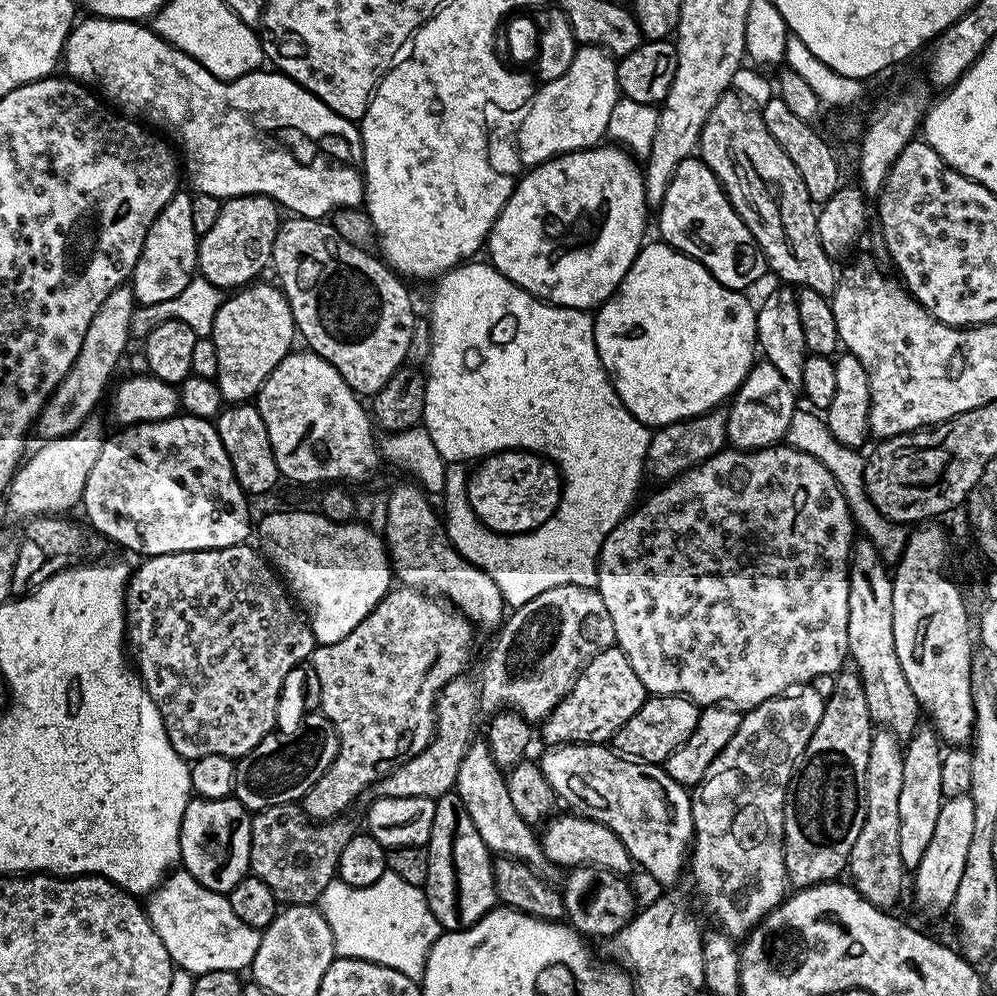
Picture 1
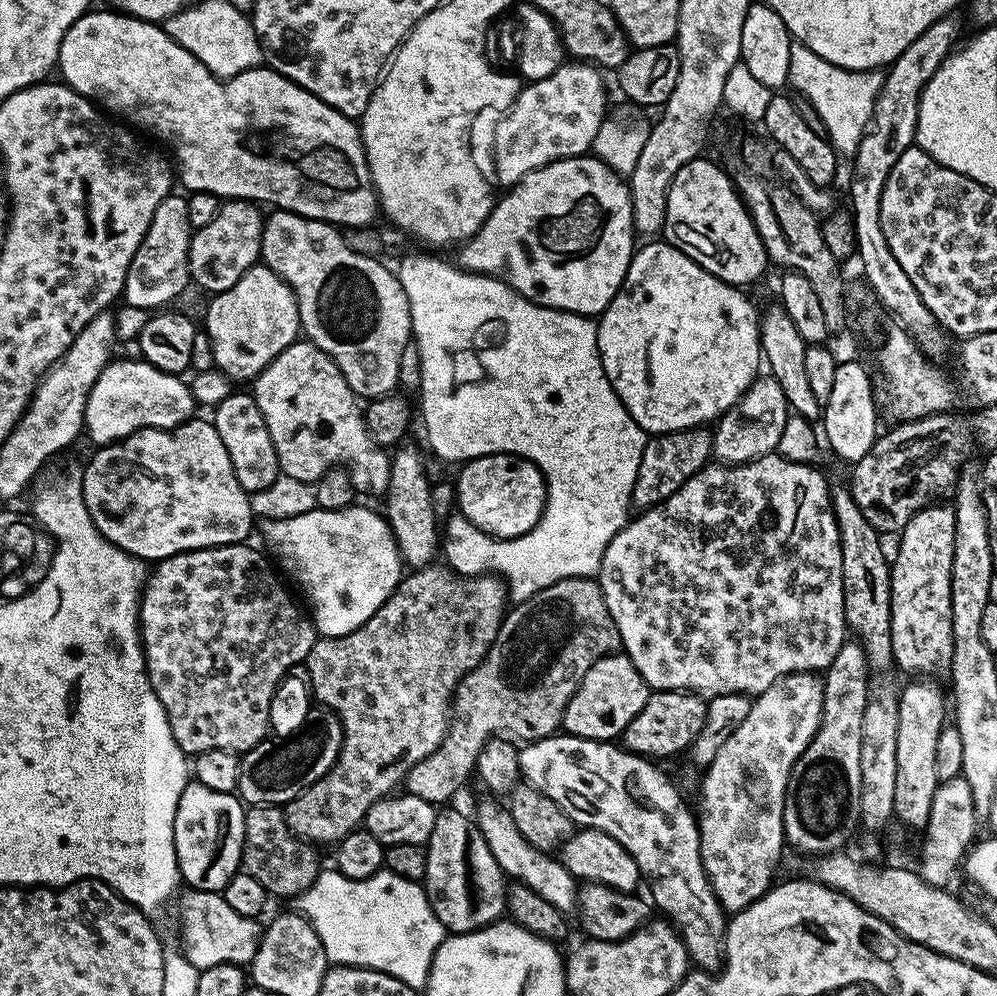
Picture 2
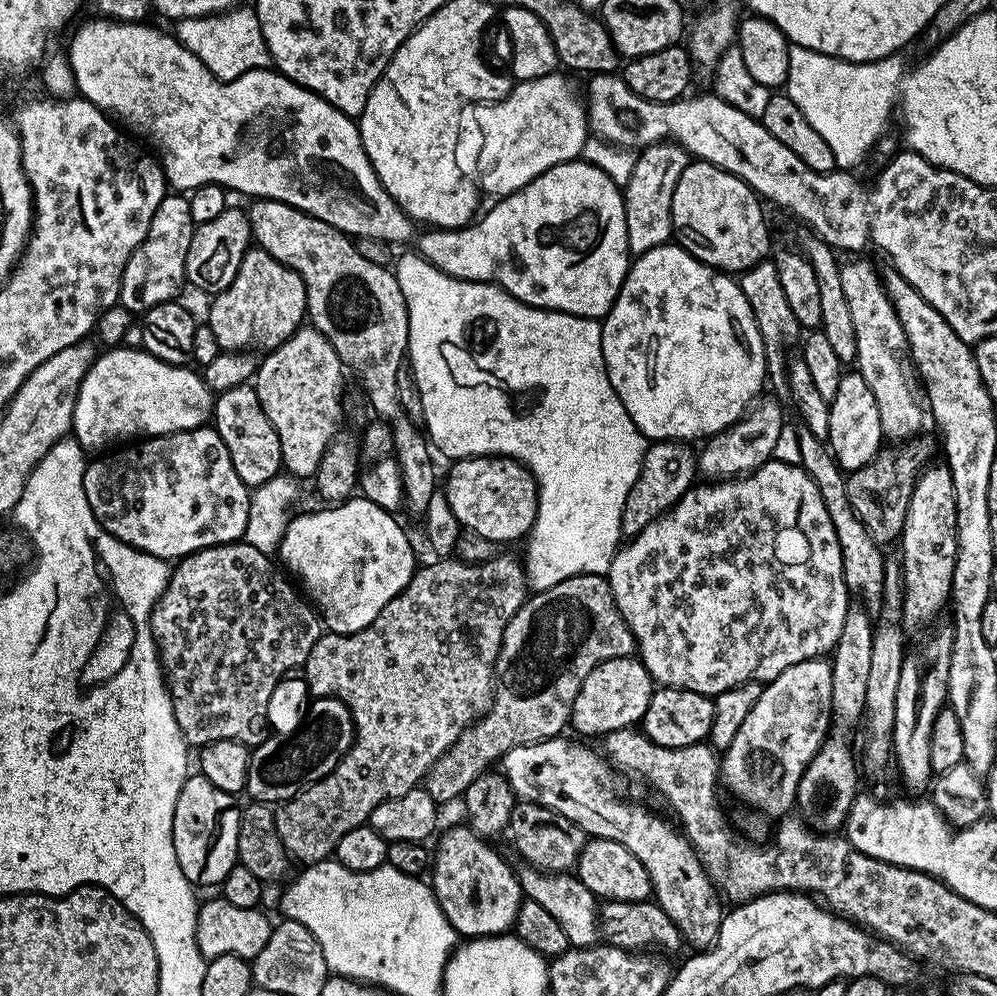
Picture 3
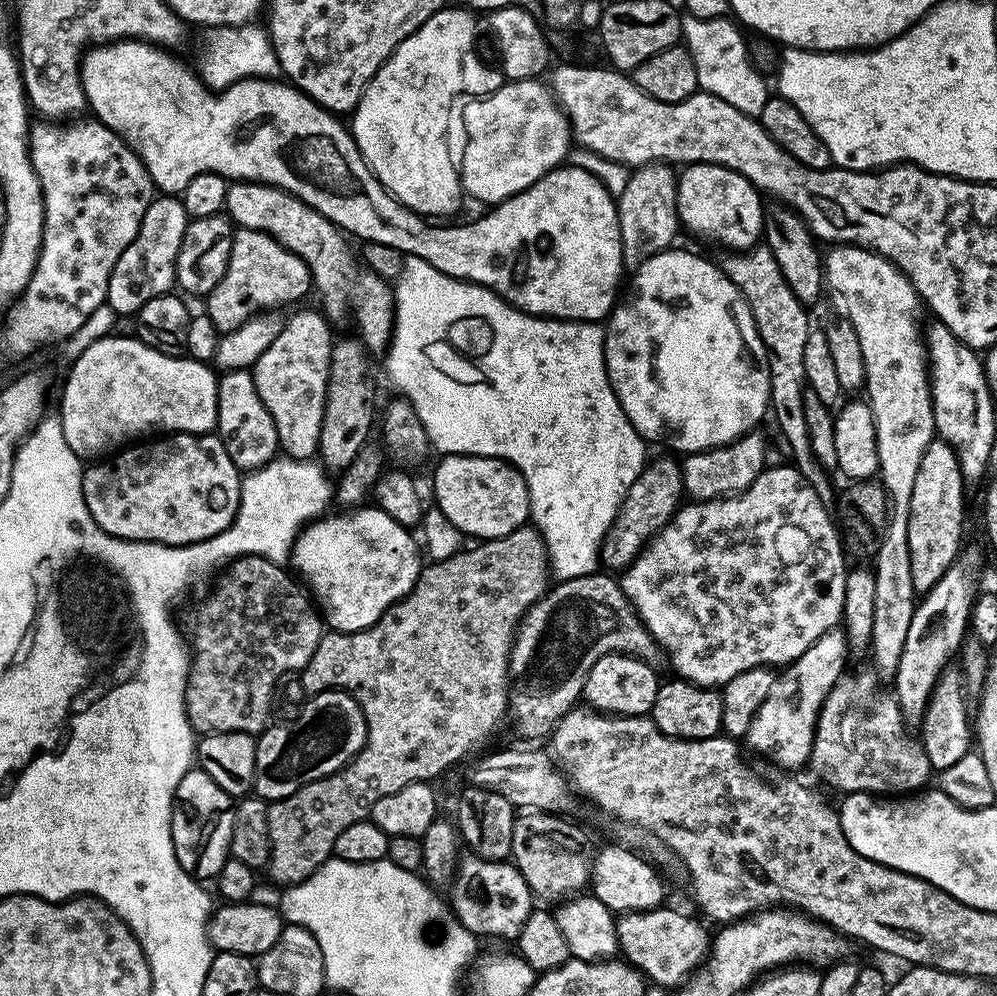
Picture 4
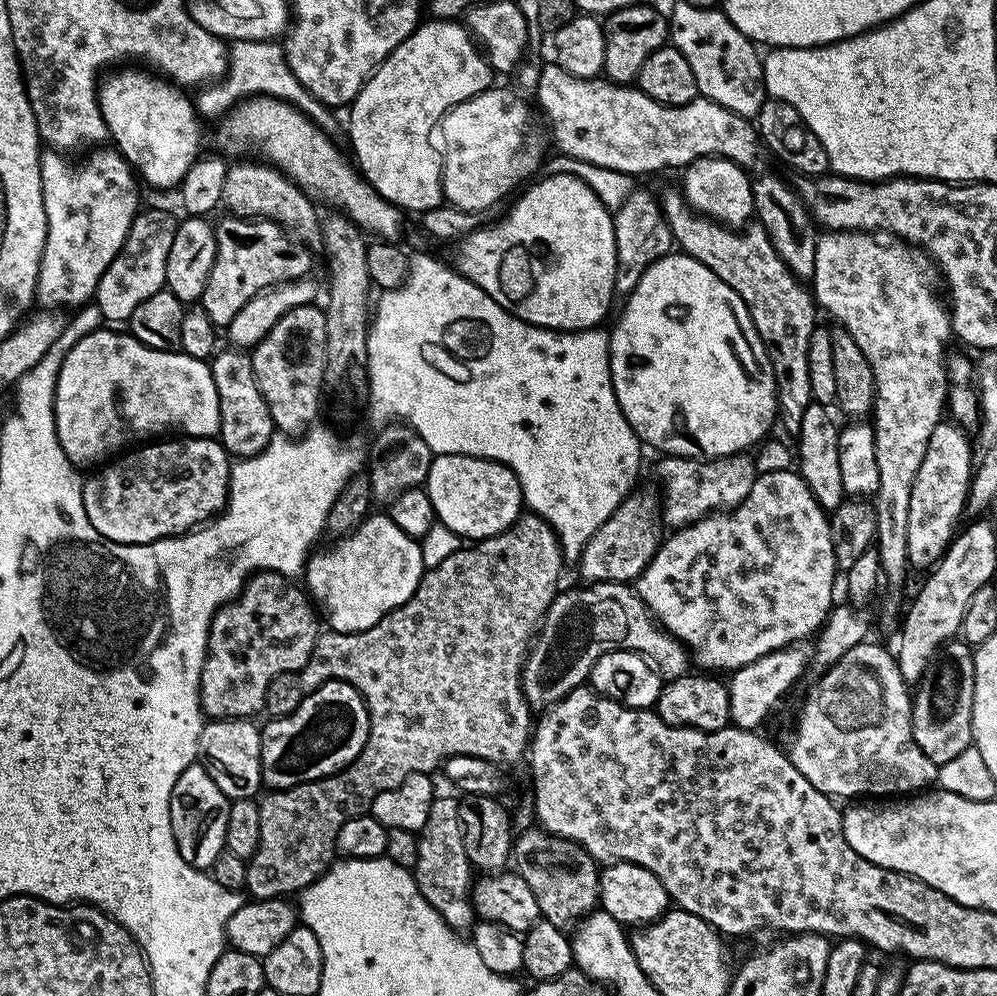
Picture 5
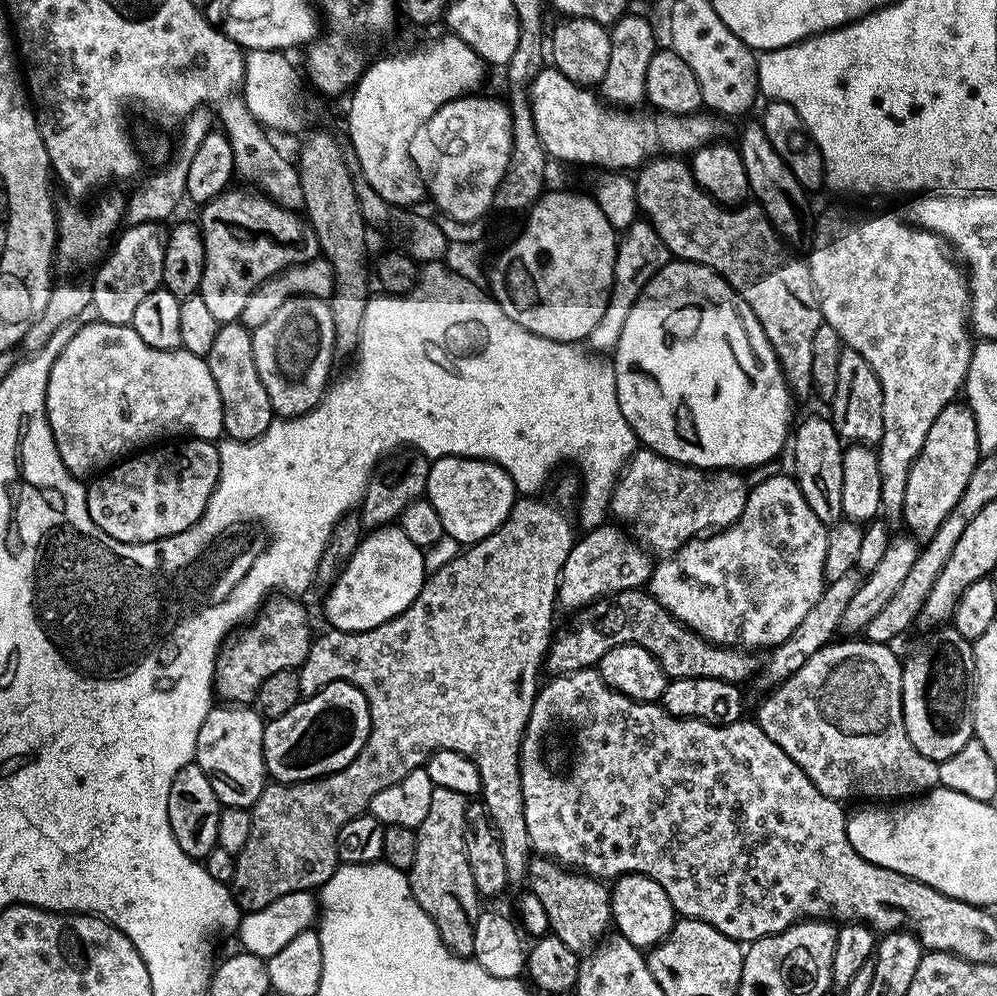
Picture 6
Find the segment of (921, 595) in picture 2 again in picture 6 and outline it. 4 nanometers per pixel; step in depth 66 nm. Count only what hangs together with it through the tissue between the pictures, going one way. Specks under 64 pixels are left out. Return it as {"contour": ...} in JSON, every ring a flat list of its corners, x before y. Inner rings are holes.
{"contour":[[964,402,945,406,942,414,934,418,934,426,930,426,930,434,926,434,926,442,914,466,910,466,910,478,906,478,902,520,912,527,913,537,932,537,942,522,946,522,946,514,950,514,958,498,962,498,962,490,966,490,966,482,970,482,970,474,974,474,974,466,981,455,978,426,972,409]]}

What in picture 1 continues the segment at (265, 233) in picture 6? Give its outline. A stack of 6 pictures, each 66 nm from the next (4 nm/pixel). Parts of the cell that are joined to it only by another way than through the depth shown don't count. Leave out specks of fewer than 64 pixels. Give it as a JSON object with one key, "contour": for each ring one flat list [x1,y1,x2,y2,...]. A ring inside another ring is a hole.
{"contour":[[253,282,237,291,220,304,212,316,210,339,218,350,216,385,222,398,229,404,251,401,262,382,270,378,274,366,293,351,298,333,287,298,275,283]]}

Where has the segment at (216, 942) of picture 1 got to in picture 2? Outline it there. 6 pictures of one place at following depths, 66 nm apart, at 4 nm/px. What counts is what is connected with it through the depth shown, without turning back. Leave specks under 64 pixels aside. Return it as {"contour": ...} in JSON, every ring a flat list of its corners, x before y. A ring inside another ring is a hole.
{"contour":[[187,889,182,898,182,945,184,956,197,970,220,964,249,965,263,935,255,917,237,914,221,893]]}

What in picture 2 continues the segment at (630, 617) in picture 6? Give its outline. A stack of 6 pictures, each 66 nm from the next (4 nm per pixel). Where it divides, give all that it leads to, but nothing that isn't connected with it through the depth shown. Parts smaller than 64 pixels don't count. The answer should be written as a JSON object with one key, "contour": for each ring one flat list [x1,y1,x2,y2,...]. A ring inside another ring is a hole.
{"contour":[[575,576,574,578,559,580,554,582,554,586,546,586,546,590,534,594,529,600,519,601,515,607,505,615,504,620,500,624,498,634,490,646,490,650,482,658,479,666,474,670,470,670,461,678,460,684,456,688,456,694,452,697,448,733,444,736,443,742,438,746,438,750,434,750,434,754,422,758,422,762,418,762,408,771,408,777,404,779,403,783,407,795,417,796,437,806,447,805,451,801,448,799,467,782,468,775,470,777,473,775,478,754,484,749,488,740,505,736,516,742,531,742,533,740,545,740,546,737,553,735,561,727,564,711,570,702,570,698,574,698,582,678,586,678,586,670,590,670,590,666,594,666,594,662,598,662,604,656,611,656,621,651,622,645,620,643,620,635,618,634,618,626,614,626,614,618,610,618,610,610,606,610,606,598,595,579,586,576]]}

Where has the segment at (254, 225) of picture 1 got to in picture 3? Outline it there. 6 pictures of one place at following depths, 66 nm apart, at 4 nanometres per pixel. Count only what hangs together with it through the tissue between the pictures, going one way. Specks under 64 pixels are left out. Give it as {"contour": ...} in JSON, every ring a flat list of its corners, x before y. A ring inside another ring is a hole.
{"contour":[[235,206,225,208,218,218,214,218,205,224,195,225,190,238,190,250,186,254,186,280,189,285,193,284,200,292,215,294,226,290,230,282,234,282,234,274,238,274,238,266,242,264,242,258,246,255,250,245,253,243,251,226,248,223,248,213,239,210]]}

